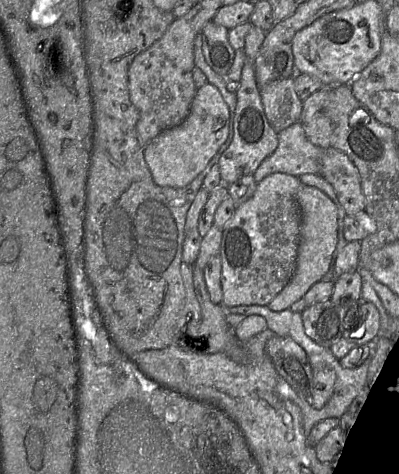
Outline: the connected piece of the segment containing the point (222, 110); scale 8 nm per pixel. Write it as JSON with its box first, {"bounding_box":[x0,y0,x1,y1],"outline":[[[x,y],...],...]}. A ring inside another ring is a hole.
{"bounding_box":[143,83,229,187],"outline":[[[210,83],[197,88],[187,118],[179,126],[161,132],[143,148],[153,181],[163,187],[188,185],[226,141],[229,129],[229,107],[220,91]]]}

